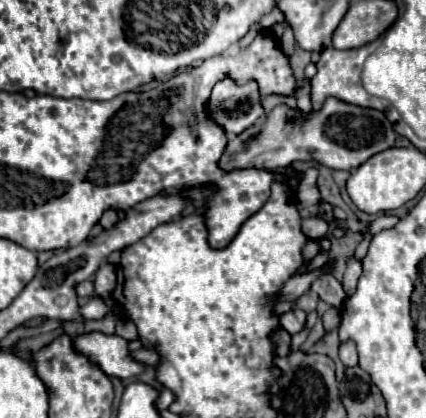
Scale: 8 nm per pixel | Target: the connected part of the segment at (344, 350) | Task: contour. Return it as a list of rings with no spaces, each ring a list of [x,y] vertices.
[[[350,341],[340,345],[340,361],[342,361],[346,367],[356,367],[356,365],[358,365],[358,353],[356,353],[356,347],[354,347]]]

